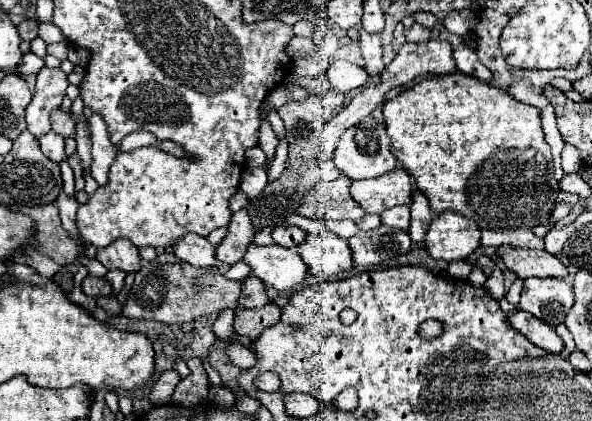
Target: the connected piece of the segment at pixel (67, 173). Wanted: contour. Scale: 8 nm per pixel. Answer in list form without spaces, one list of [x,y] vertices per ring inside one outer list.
[[[67,160],[63,161],[60,164],[61,176],[63,179],[63,191],[67,195],[75,194],[75,180],[74,173],[71,167],[69,166]]]

